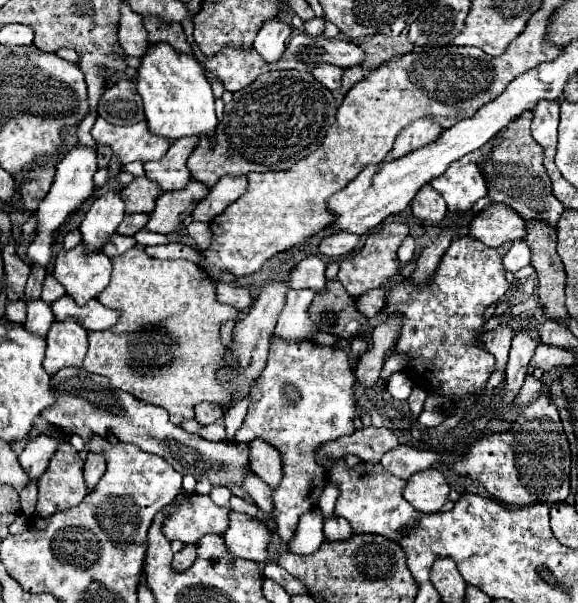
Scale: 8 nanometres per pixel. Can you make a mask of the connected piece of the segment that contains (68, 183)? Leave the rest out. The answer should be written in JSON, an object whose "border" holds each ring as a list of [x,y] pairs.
{"border":[[[75,145],[59,163],[57,163],[57,173],[55,173],[55,181],[53,187],[49,191],[49,195],[41,201],[39,209],[37,209],[37,235],[35,241],[29,245],[27,249],[27,257],[31,259],[31,263],[35,265],[43,265],[47,267],[51,263],[51,243],[53,243],[53,233],[59,225],[63,225],[67,221],[67,217],[71,215],[71,211],[79,209],[91,195],[93,195],[93,175],[97,171],[97,149],[95,147],[81,147]]]}

